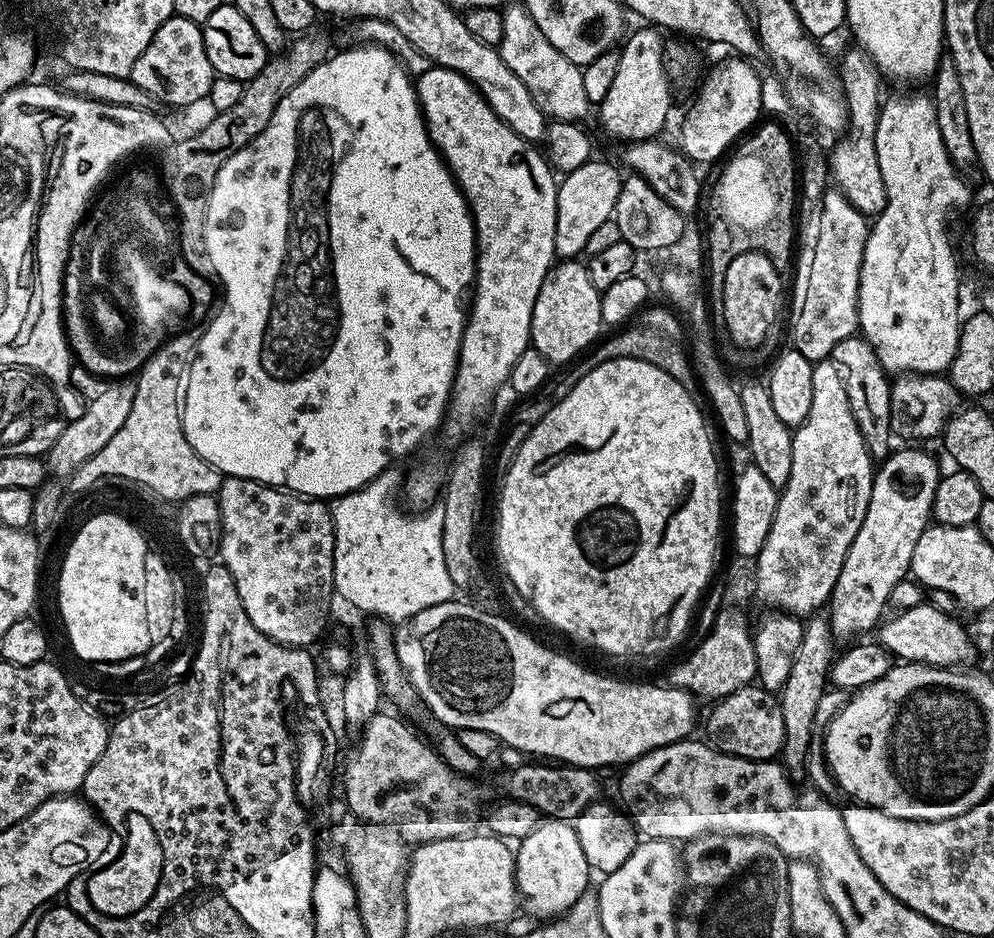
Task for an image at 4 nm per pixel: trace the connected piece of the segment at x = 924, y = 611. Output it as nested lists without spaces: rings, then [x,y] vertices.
[[[925,602],[905,612],[889,615],[879,625],[878,643],[900,662],[929,664],[935,668],[968,666],[976,656],[976,644],[956,619],[955,615],[943,613]]]

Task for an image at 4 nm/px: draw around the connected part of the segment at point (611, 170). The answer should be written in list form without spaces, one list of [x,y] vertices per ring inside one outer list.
[[[591,158],[559,181],[556,190],[556,226],[554,246],[557,257],[576,258],[584,252],[586,241],[602,222],[613,219],[622,172],[604,160]]]

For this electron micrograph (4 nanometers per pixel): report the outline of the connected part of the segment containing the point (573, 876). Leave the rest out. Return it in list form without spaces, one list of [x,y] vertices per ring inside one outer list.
[[[541,819],[539,826],[525,840],[519,841],[516,858],[516,886],[522,904],[536,918],[556,918],[589,887],[590,869],[579,845],[578,834],[566,820]]]

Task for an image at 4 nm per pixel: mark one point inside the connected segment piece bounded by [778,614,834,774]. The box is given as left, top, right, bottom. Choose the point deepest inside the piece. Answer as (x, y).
(798, 699)

